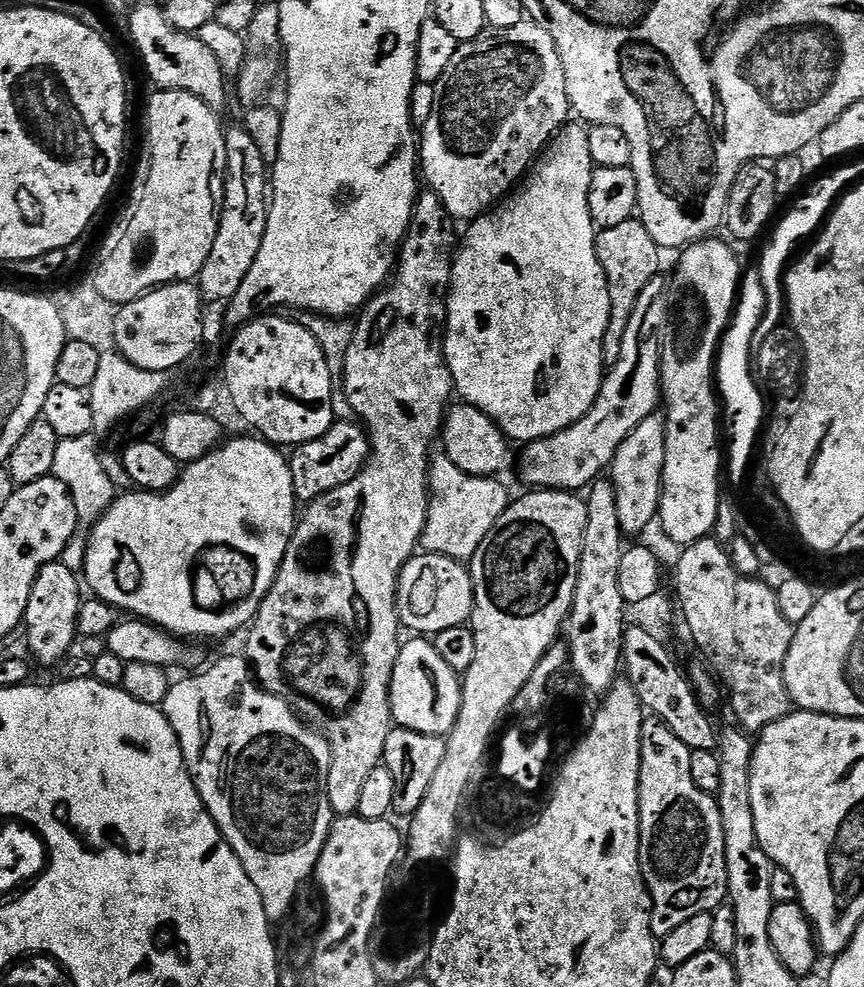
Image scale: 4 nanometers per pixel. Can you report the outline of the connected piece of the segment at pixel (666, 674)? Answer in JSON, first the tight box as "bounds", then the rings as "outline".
{"bounds":[622,626,718,752],"outline":[[[633,626],[625,627],[622,655],[623,675],[634,686],[641,705],[655,719],[663,722],[687,748],[701,748],[715,752],[718,743],[718,728],[712,725],[710,717],[704,713],[705,705],[692,687],[689,677],[676,665],[674,657],[668,653],[666,645],[655,632]]]}

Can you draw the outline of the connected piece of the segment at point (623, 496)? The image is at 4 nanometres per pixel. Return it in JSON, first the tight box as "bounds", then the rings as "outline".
{"bounds":[610,413,665,536],"outline":[[[652,413],[635,427],[615,452],[610,481],[615,488],[616,511],[623,535],[634,536],[657,519],[665,466],[665,417]]]}

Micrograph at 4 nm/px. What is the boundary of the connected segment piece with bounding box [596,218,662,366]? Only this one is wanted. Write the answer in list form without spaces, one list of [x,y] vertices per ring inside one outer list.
[[[633,218],[618,222],[618,226],[599,229],[596,233],[596,253],[606,274],[610,296],[610,320],[606,326],[606,338],[602,342],[602,354],[605,365],[611,366],[618,362],[622,354],[622,338],[626,338],[626,326],[630,326],[630,318],[642,290],[646,290],[649,282],[661,275],[662,249],[654,242],[654,238],[650,238],[650,230],[646,230],[646,226],[638,218]]]

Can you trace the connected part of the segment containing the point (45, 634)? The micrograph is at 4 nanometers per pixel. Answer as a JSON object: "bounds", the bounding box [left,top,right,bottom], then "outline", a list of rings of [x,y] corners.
{"bounds":[23,562,82,664],"outline":[[[63,562],[47,564],[38,575],[32,587],[30,602],[26,606],[23,631],[28,631],[28,648],[44,664],[56,664],[72,648],[78,639],[77,624],[82,603],[81,581],[77,573]]]}

